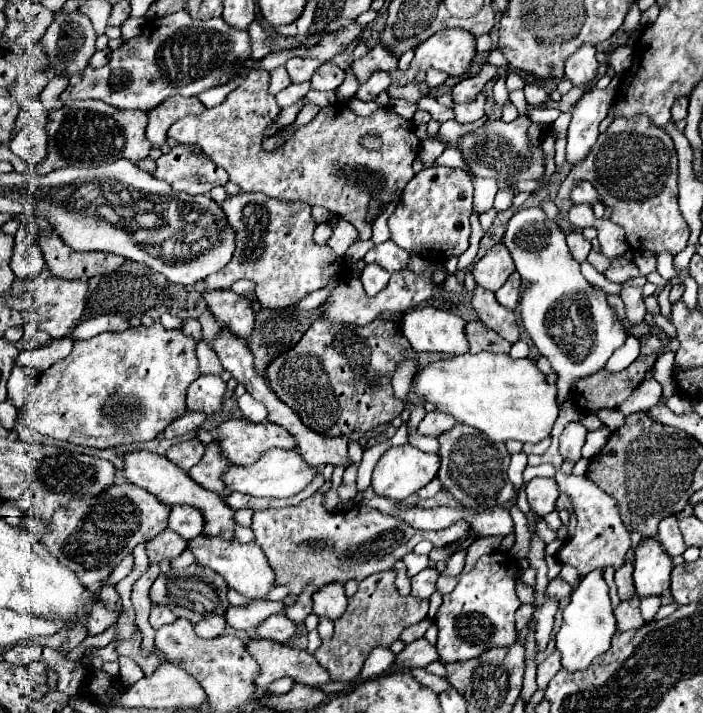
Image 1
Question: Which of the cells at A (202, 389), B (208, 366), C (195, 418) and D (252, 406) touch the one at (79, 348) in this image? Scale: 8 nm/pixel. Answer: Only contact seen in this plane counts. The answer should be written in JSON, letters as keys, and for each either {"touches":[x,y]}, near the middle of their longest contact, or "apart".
{"A":{"touches":[186,391]},"B":{"touches":[197,358]},"C":{"touches":[171,422]},"D":"apart"}

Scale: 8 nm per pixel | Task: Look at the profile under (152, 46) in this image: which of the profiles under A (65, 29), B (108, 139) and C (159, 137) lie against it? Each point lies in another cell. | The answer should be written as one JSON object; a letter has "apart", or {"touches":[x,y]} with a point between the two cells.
{"A":{"touches":[79,73]},"B":{"touches":[110,105]},"C":{"touches":[172,96]}}

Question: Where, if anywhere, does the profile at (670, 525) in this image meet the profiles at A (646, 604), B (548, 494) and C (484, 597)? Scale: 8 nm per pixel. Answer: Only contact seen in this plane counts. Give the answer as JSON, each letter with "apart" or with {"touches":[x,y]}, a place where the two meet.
{"A":"apart","B":"apart","C":"apart"}

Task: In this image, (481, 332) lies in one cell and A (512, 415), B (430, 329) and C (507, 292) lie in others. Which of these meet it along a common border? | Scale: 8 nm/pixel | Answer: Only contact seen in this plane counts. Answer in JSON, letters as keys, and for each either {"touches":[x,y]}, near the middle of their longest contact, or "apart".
{"A":{"touches":[489,351]},"B":{"touches":[466,338]},"C":"apart"}

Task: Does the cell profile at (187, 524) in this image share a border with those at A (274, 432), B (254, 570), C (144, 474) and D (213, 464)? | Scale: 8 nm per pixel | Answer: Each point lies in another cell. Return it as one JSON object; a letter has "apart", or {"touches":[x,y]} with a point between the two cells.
{"A":"apart","B":{"touches":[195,536]},"C":{"touches":[195,509]},"D":"apart"}

